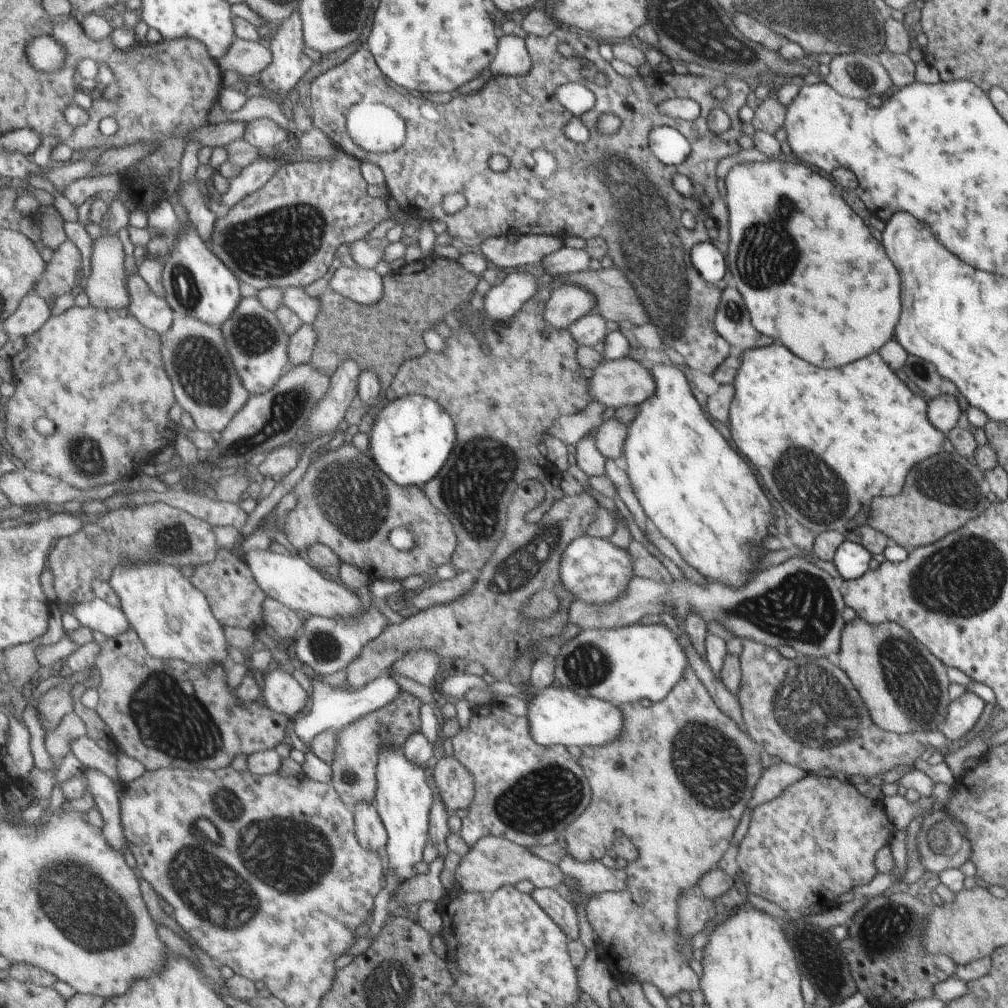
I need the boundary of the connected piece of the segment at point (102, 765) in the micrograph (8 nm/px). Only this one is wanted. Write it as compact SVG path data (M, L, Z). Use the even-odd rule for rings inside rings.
M89 736L79 738L72 744L72 752L89 769L97 769L104 775L110 776L114 781L119 778L119 758L114 752L99 748L97 742Z

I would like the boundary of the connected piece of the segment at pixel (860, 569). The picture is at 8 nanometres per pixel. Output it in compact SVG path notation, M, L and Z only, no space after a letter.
M849 540L843 541L834 552L832 558L833 566L838 572L840 581L852 581L859 579L867 571L869 566L869 554L859 543Z

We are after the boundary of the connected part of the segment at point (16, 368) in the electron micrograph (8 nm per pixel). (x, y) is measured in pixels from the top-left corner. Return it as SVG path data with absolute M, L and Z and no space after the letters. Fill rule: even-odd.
M91 304L87 307L79 307L77 305L72 306L71 308L66 307L62 313L58 315L51 315L51 318L45 322L45 324L34 332L32 335L26 337L26 343L24 347L12 358L10 362L13 368L13 384L15 384L15 392L12 397L9 398L9 438L11 444L17 444L17 454L21 452L27 452L29 444L35 446L35 456L29 458L29 462L33 464L41 464L41 440L33 440L31 436L31 420L33 420L33 426L36 426L36 421L41 417L51 418L56 424L57 434L61 434L61 438L65 438L65 434L69 436L69 456L73 458L73 464L87 476L97 476L103 472L109 472L109 485L115 485L124 479L133 479L138 475L139 466L147 462L145 458L153 456L155 452L159 452L161 448L165 446L173 446L175 440L177 440L177 434L175 434L175 422L169 422L169 410L173 408L175 404L175 388L174 384L171 384L171 377L168 375L167 369L165 368L163 361L163 350L162 350L162 340L161 334L156 330L150 329L145 325L141 324L141 321L138 321L135 316L128 309L108 309L95 307ZM103 414L109 414L111 422L105 426L103 422Z

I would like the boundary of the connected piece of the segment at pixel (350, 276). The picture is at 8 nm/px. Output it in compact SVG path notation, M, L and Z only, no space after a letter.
M340 266L329 282L330 289L357 304L375 304L381 299L381 277L373 269Z

